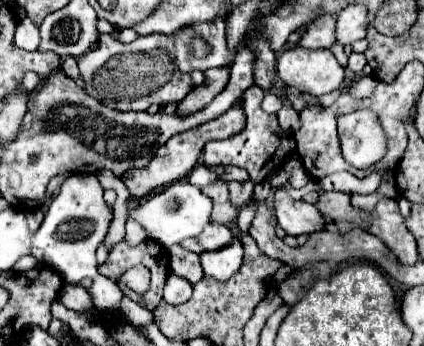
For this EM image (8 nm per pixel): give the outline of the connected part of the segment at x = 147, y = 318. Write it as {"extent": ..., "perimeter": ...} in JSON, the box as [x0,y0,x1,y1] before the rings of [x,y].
{"extent":[119,298,155,326],"perimeter":[[[123,298],[123,300],[121,300],[121,308],[119,308],[119,310],[125,314],[125,318],[127,318],[133,326],[155,324],[155,318],[153,318],[151,310],[139,306],[137,302],[133,302],[133,300],[129,300],[129,298]]]}

